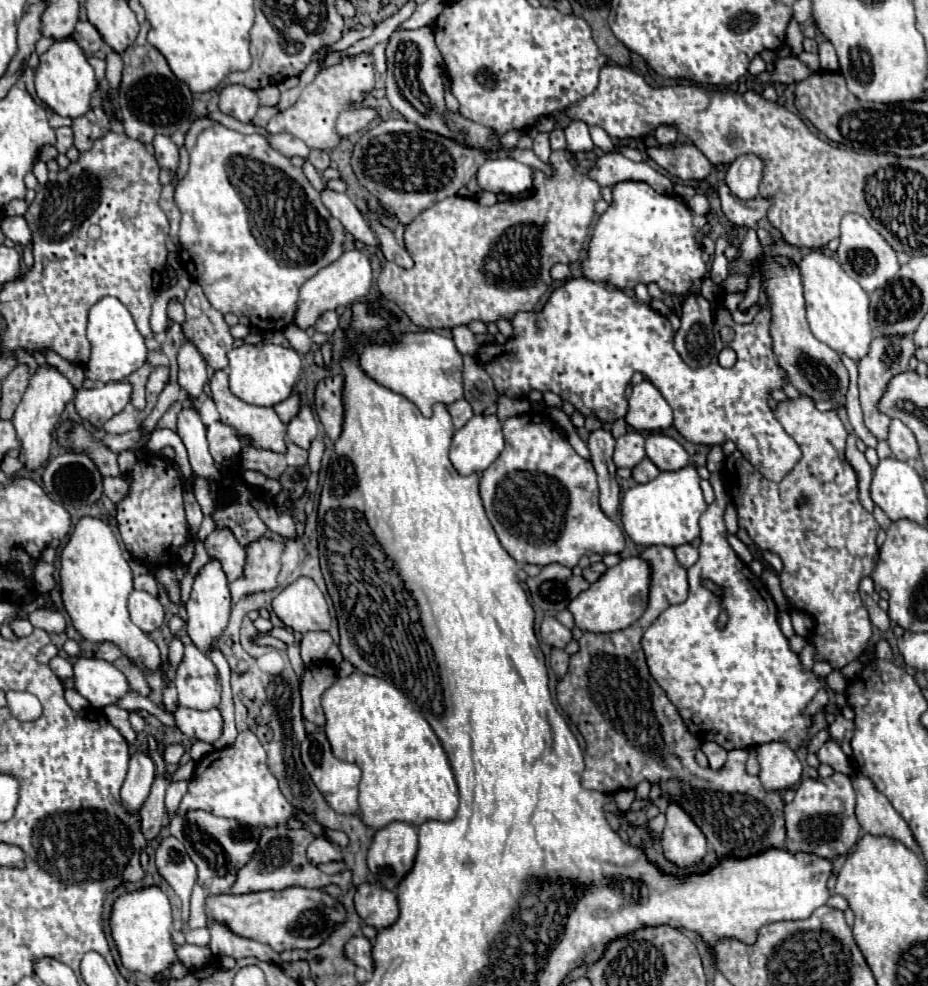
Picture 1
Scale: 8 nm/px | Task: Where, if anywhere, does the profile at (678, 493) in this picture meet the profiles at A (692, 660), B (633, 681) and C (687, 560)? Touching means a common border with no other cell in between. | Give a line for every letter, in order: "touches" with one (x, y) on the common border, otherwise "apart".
A: touches (699, 521)
B: touches (658, 544)
C: touches (682, 544)

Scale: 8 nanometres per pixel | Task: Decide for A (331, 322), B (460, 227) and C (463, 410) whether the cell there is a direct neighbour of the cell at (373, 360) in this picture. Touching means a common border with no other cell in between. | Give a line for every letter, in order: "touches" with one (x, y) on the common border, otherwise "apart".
A: apart
B: touches (433, 330)
C: touches (456, 400)

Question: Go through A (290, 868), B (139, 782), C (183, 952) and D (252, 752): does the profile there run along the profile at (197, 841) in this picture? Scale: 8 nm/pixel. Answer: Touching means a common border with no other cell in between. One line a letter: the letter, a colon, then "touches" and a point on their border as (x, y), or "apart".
A: touches (247, 861)
B: apart
C: apart
D: touches (219, 816)

